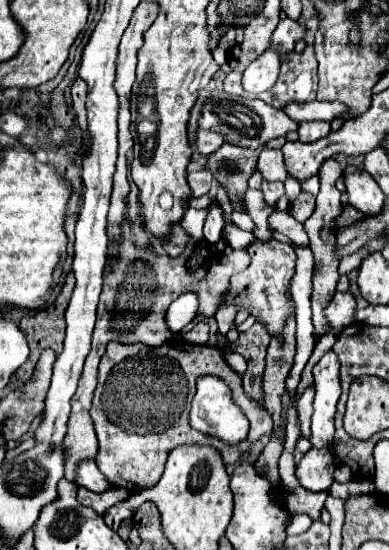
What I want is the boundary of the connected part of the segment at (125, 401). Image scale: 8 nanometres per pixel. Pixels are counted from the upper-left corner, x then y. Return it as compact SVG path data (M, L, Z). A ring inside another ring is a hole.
M168 341L160 347L148 347L142 343L110 343L100 361L100 377L90 415L98 437L98 469L110 485L124 487L130 493L154 487L164 471L166 455L178 445L212 445L222 453L226 465L234 465L240 461L242 453L248 451L262 435L270 433L274 425L270 413L258 401L250 401L244 395L242 379L228 367L216 347L192 345L188 341ZM204 375L216 375L228 383L234 403L250 421L250 431L244 443L228 447L222 439L212 439L188 423L188 407L196 393L196 379Z

